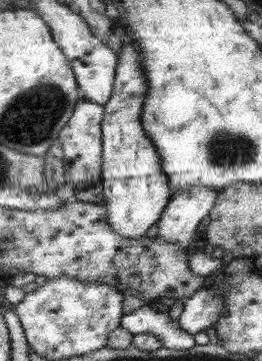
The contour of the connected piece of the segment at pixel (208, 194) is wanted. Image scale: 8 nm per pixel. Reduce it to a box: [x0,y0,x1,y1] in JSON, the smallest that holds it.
[156,185,217,255]

